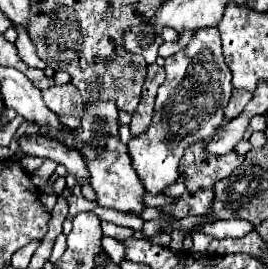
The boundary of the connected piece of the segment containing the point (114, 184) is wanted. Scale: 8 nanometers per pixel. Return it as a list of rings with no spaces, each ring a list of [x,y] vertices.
[[[113,101],[85,103],[85,115],[81,117],[81,125],[73,131],[77,135],[73,149],[77,149],[81,153],[81,147],[93,145],[93,147],[97,147],[97,151],[101,151],[101,155],[97,155],[97,159],[85,159],[87,169],[91,173],[91,185],[97,193],[97,203],[101,207],[109,207],[109,209],[137,215],[139,211],[145,209],[145,205],[141,201],[145,187],[131,165],[127,145],[121,143],[121,139],[119,139],[119,127],[121,127],[119,109],[115,107]]]

